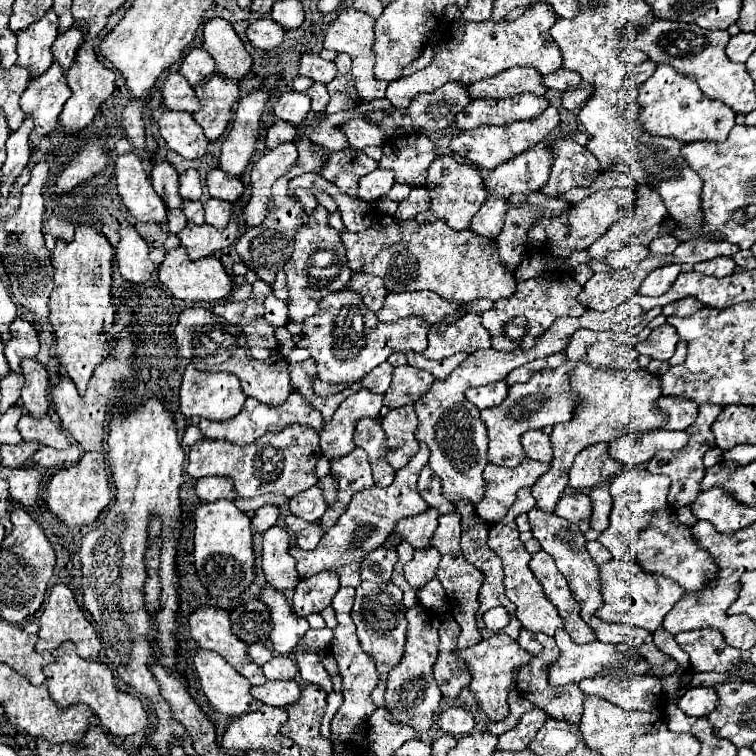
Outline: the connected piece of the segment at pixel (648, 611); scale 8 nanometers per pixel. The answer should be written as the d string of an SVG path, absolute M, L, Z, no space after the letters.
M604 562L600 564L602 572L602 598L604 606L598 610L598 616L606 622L634 624L648 632L654 632L664 616L674 608L674 604L684 596L684 590L666 576L646 574L638 562Z

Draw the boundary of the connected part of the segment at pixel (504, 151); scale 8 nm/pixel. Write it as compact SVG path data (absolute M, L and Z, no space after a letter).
M548 106L538 118L526 120L526 122L512 122L508 126L492 126L492 124L482 124L478 128L460 132L450 140L450 150L462 158L466 158L472 166L484 168L484 170L494 170L496 166L512 160L516 154L522 154L522 150L528 150L528 146L536 146L538 142L546 140L546 136L560 124L558 110L554 106Z

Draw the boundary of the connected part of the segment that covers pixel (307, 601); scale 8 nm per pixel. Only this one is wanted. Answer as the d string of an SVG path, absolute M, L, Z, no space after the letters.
M324 570L312 578L302 578L292 596L292 608L298 616L308 616L312 612L322 612L330 606L340 582L334 570Z

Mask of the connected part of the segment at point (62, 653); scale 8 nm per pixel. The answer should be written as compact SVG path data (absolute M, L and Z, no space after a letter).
M64 642L56 650L56 662L48 664L42 668L46 676L46 686L52 694L52 700L60 708L68 708L74 704L86 704L94 710L94 714L100 718L100 726L110 732L112 736L130 736L136 734L146 726L146 710L142 708L142 702L136 700L134 696L122 692L116 686L116 680L106 664L94 662L94 660L84 660L74 652L72 642Z

